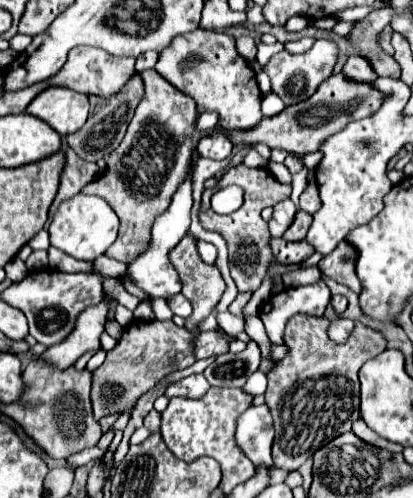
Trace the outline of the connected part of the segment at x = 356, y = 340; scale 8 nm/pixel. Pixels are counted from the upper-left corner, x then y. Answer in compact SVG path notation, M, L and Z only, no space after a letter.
M295 315L295 317L291 317L291 319L289 319L289 323L287 323L287 329L285 329L285 337L283 337L283 343L285 343L285 347L287 347L289 351L287 351L287 355L285 355L281 361L277 361L277 363L275 363L275 367L267 373L269 385L267 385L267 391L265 391L265 403L267 403L267 405L269 405L269 409L271 409L273 425L275 425L273 459L275 459L275 465L277 465L277 467L283 467L283 469L287 469L287 471L299 469L299 467L301 467L301 465L303 465L309 457L313 457L313 453L315 453L317 449L321 449L325 443L329 443L329 441L333 441L335 437L339 437L339 435L343 435L343 433L351 431L353 417L359 417L359 379L357 379L357 371L361 369L361 365L365 363L365 359L371 359L371 357L379 355L379 353L381 353L381 351L385 351L385 347L387 347L387 339L383 337L383 333L379 333L379 331L375 331L375 329L371 329L371 327L367 327L367 325L363 325L361 321L355 321L355 329L353 329L351 337L349 337L343 345L337 345L337 343L333 343L333 341L329 339L329 335L327 334L329 325L330 321L325 316L307 317L307 315Z

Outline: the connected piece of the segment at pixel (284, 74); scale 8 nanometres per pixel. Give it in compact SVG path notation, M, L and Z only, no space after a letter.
M319 39L319 41L315 41L315 45L307 53L289 55L287 51L281 51L281 53L273 55L269 59L269 63L263 67L263 71L271 79L273 93L285 103L285 107L289 107L289 105L295 105L295 103L309 99L317 91L317 87L331 75L335 59L337 59L337 45L333 41Z

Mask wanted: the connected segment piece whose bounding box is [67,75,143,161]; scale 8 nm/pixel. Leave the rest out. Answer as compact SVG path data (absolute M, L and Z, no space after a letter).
M135 75L119 93L111 95L111 97L97 97L91 95L91 111L89 111L89 119L85 123L85 127L81 127L81 131L75 131L73 135L67 135L67 145L85 161L99 161L105 155L113 153L113 149L121 143L127 125L133 117L135 107L139 105L143 97L143 81L139 75Z

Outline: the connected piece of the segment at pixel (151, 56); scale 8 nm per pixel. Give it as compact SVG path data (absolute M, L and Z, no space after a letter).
M149 51L149 53L145 53L145 55L139 55L139 57L137 57L137 65L135 65L135 69L137 69L137 71L153 69L155 63L157 63L157 57L159 57L157 51Z

